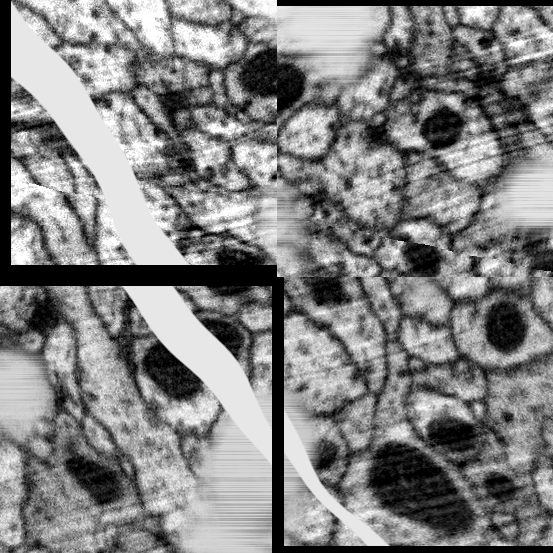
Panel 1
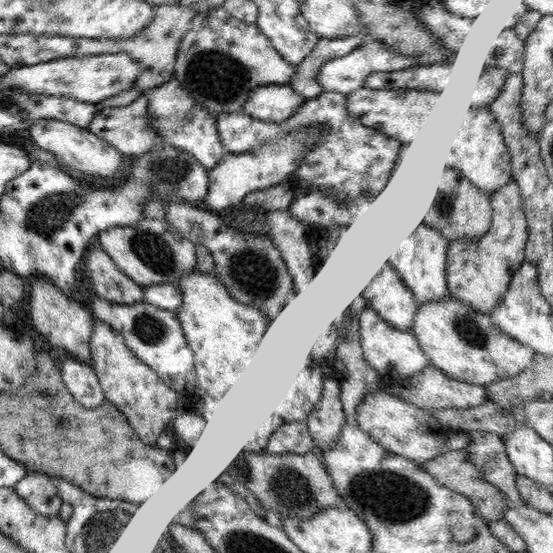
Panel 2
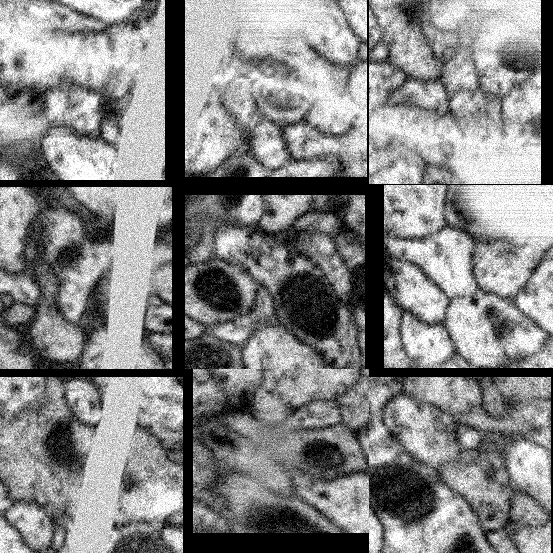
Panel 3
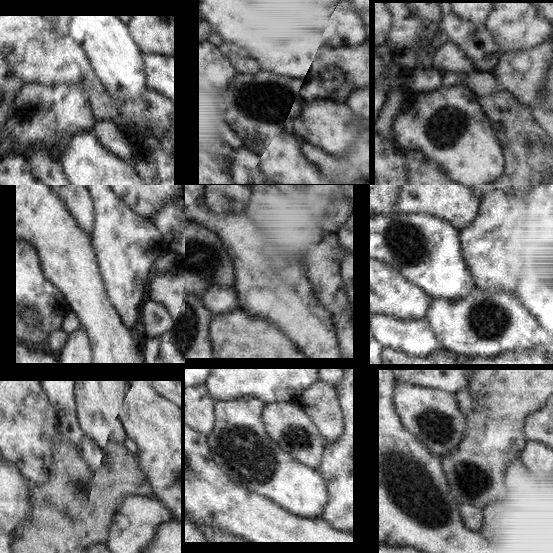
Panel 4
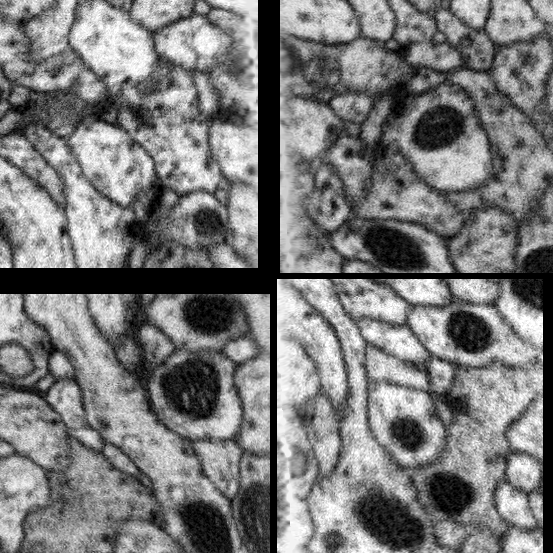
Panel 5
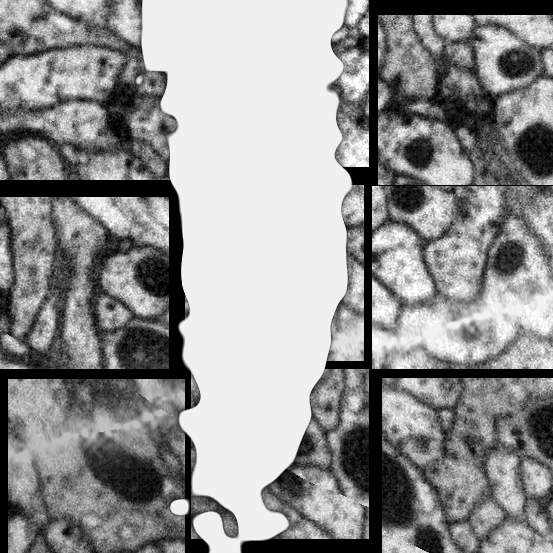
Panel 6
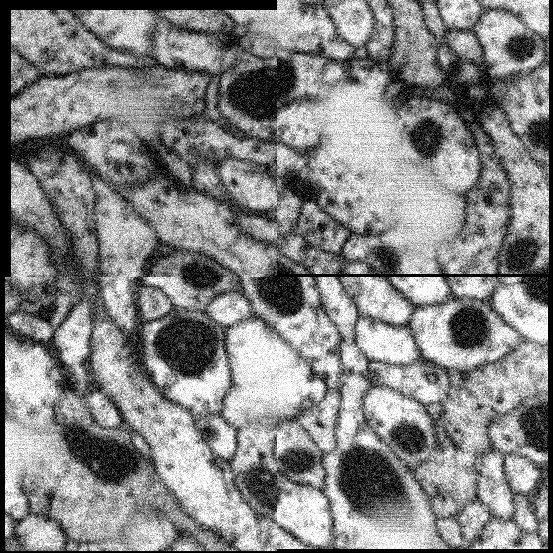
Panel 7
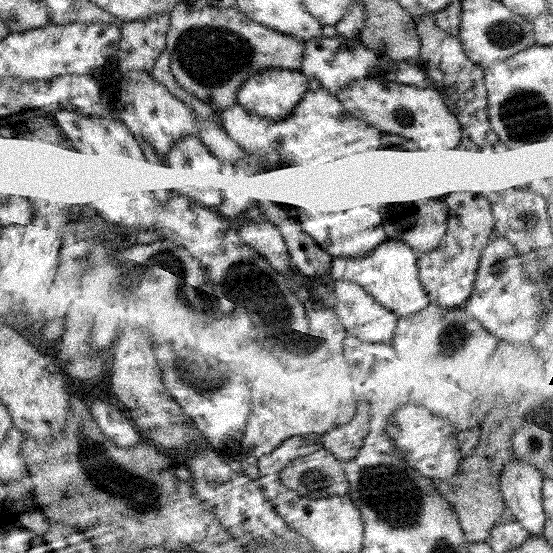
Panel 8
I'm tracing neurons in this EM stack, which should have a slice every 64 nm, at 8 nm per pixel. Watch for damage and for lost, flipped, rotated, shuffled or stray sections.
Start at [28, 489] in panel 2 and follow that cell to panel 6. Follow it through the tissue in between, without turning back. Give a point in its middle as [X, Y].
[66, 541]

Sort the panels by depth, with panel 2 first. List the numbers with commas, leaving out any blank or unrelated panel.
2, 3, 8, 6, 7, 1, 4, 5

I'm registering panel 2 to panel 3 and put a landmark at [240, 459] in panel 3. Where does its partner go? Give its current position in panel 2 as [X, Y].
[224, 487]

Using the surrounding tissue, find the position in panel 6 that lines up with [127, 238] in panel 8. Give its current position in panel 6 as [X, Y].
[111, 241]

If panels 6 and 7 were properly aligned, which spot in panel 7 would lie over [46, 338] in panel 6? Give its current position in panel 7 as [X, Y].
[84, 328]

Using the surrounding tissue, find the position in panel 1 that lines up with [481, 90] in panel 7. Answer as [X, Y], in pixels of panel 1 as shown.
[498, 83]

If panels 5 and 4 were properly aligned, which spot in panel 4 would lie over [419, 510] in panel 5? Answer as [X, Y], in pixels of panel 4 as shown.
[448, 493]

